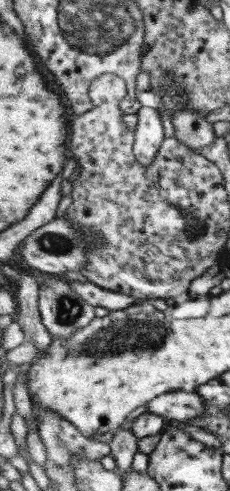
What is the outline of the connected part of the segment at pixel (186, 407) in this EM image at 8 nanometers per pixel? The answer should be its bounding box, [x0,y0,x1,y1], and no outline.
[147,391,207,423]

